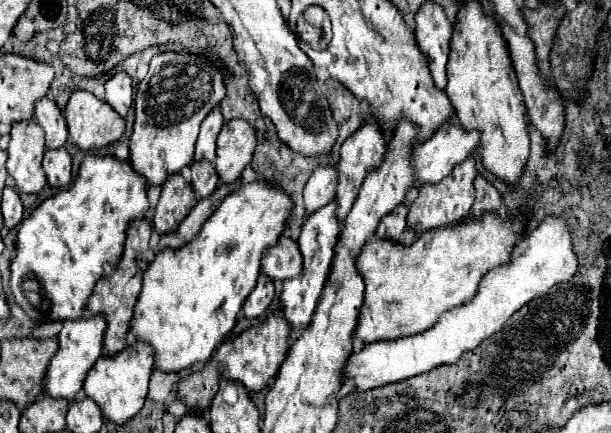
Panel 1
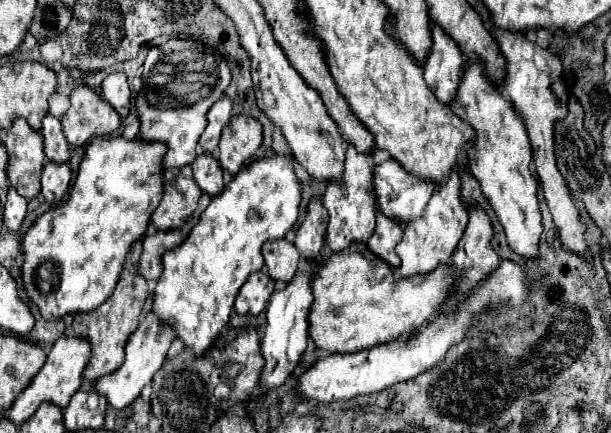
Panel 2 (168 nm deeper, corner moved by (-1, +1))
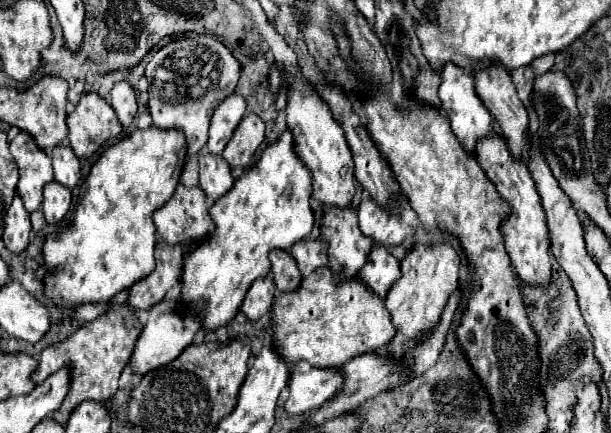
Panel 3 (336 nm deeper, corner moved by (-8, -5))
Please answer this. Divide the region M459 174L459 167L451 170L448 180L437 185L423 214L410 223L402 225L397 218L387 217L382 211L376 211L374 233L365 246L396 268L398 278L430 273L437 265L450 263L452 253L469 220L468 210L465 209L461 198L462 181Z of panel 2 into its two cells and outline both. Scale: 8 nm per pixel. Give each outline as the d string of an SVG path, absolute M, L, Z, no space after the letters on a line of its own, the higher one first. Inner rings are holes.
M459 167L451 170L448 180L437 185L431 199L427 202L423 214L410 223L404 224L403 238L397 244L396 253L400 265L396 276L412 277L417 274L430 273L439 264L449 264L452 253L457 247L469 220L468 210L461 198L461 177Z
M376 211L376 226L373 235L367 241L367 248L394 268L400 265L400 257L396 253L397 244L403 238L404 226L397 218L387 217L382 211Z

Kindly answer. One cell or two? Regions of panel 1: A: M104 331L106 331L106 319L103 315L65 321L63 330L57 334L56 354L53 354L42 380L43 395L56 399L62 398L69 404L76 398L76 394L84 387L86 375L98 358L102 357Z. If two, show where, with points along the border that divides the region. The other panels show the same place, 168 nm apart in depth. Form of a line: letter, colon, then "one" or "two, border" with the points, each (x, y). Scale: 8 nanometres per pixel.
A: one

